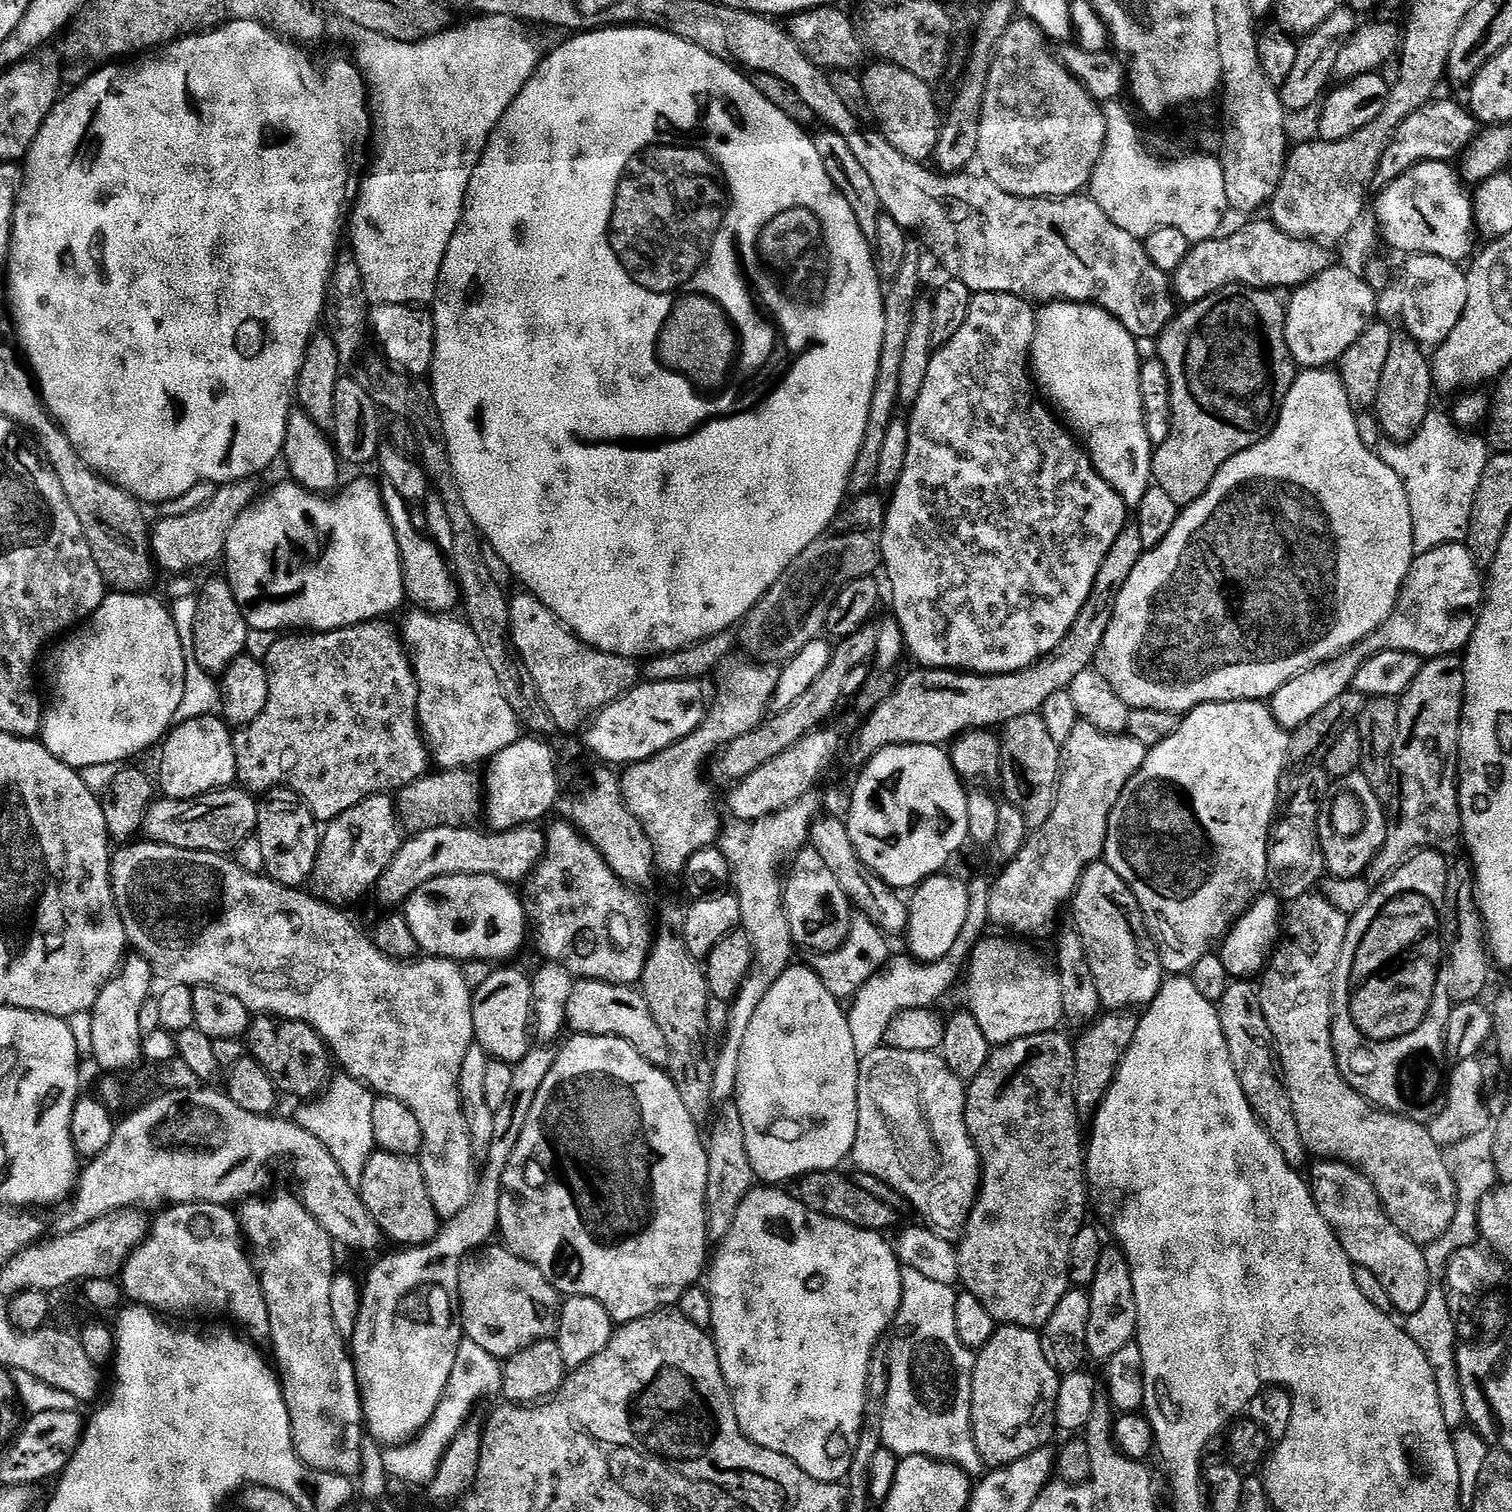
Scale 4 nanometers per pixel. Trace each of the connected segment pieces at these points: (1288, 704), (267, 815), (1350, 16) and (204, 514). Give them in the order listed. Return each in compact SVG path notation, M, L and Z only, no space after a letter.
M1467 543L1443 544L1429 552L1421 552L1412 561L1412 569L1406 574L1406 582L1400 591L1400 597L1396 603L1396 609L1390 614L1390 618L1376 631L1357 644L1356 647L1345 652L1342 656L1335 656L1325 664L1316 664L1305 672L1299 672L1294 678L1290 678L1280 689L1270 697L1270 707L1274 718L1283 728L1295 730L1308 719L1312 718L1318 710L1325 709L1334 698L1338 698L1343 692L1349 691L1352 686L1354 674L1360 668L1363 661L1370 659L1379 652L1398 650L1399 652L1412 652L1418 657L1429 658L1435 656L1451 656L1467 648L1470 638L1473 636L1479 611L1483 605L1484 578L1475 557L1468 548Z
M273 790L259 801L255 839L262 842L264 872L288 888L300 888L316 871L322 828L308 805L294 792Z
M1342 7L1334 14L1330 14L1330 18L1326 18L1326 22L1322 22L1322 26L1318 26L1299 41L1298 59L1294 62L1294 70L1290 70L1290 78L1286 78L1286 82L1279 85L1278 88L1285 113L1304 112L1307 108L1315 109L1317 107L1318 101L1325 95L1329 85L1333 83L1332 71L1334 62L1338 62L1338 54L1342 54L1342 46L1357 27L1357 13L1347 7Z
M247 478L219 485L202 506L167 515L157 525L154 524L149 547L155 563L170 572L186 572L218 560L224 553L226 538L234 522L257 499L258 491L254 483L253 479Z

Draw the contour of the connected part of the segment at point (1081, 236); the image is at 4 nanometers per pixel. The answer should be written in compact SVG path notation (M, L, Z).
M983 174L968 175L945 175L939 183L940 252L944 252L944 258L938 264L948 271L951 279L965 283L973 294L1001 292L1021 296L1040 306L1057 300L1094 304L1097 308L1105 308L1140 342L1151 336L1152 339L1159 337L1172 321L1178 308L1170 289L1169 273L1154 266L1147 247L1137 237L1110 222L1091 195L1031 200L1006 194Z

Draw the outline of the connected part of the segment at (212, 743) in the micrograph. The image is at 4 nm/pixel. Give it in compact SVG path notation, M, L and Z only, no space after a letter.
M219 715L194 718L175 725L163 741L160 752L158 788L169 800L198 798L215 788L227 788L237 783L233 729Z

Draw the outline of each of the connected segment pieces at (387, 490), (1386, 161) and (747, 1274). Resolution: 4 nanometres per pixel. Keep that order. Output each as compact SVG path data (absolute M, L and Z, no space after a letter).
M387 482L381 483L379 485L380 497L384 500L384 509L386 510L386 514L390 518L390 526L394 526L394 538L398 542L398 550L400 551L400 565L402 566L402 570L404 571L404 590L409 601L413 600L415 607L417 609L426 611L426 612L434 612L437 614L447 613L449 610L452 610L452 607L457 607L458 604L458 584L454 579L453 573L450 571L449 561L446 559L445 553L441 552L439 548L437 548L436 544L432 539L430 539L427 535L422 534L421 529L418 527L416 529L416 524L412 521L412 516L410 513L410 505L406 503L406 501L402 498L402 494L398 494L398 490L394 490L394 486L390 486Z
M1433 99L1414 114L1410 114L1406 122L1402 122L1390 146L1386 146L1386 154L1382 154L1382 162L1378 162L1378 170L1372 179L1373 189L1382 190L1403 172L1409 172L1414 165L1423 164L1425 160L1455 161L1476 139L1478 121L1475 115L1468 108L1466 110L1452 100L1440 99Z
M756 1186L753 1187L751 1192L746 1194L746 1198L742 1202L742 1206L738 1206L738 1214L734 1218L734 1226L730 1230L730 1234L726 1234L719 1241L720 1249L715 1249L714 1255L710 1260L710 1271L706 1276L706 1289L712 1298L713 1306L713 1318L710 1327L710 1335L716 1342L716 1349L718 1350L718 1358L720 1359L720 1365L722 1366L722 1374L726 1378L726 1386L730 1390L732 1395L732 1401L734 1402L734 1410L736 1411L736 1417L738 1418L738 1426L744 1431L744 1435L748 1439L753 1440L758 1446L762 1446L766 1450L774 1450L778 1454L782 1454L786 1458L790 1458L796 1463L801 1470L806 1474L810 1474L810 1478L814 1478L818 1482L826 1482L827 1484L835 1484L843 1481L844 1475L852 1468L852 1463L856 1460L856 1451L860 1448L860 1431L864 1428L864 1407L868 1404L868 1371L872 1368L872 1351L876 1348L876 1343L884 1336L884 1331L893 1327L896 1311L900 1308L900 1299L902 1298L902 1264L898 1259L897 1253L894 1248L891 1248L883 1239L885 1238L879 1232L871 1232L865 1228L859 1228L858 1226L850 1226L846 1222L841 1220L835 1220L829 1216L823 1216L818 1214L814 1210L810 1210L799 1198L795 1195L792 1196L780 1186Z

